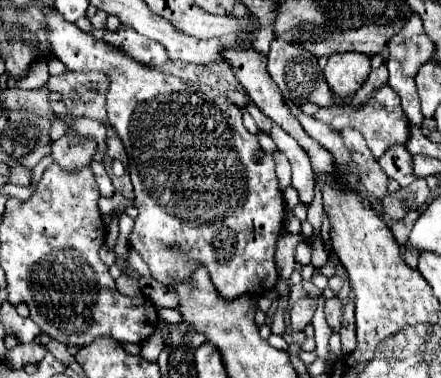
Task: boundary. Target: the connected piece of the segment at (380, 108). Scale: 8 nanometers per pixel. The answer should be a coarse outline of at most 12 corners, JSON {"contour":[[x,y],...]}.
{"contour":[[380,88],[360,108],[318,108],[337,131],[352,127],[380,158],[404,144],[408,120],[398,94]]}

